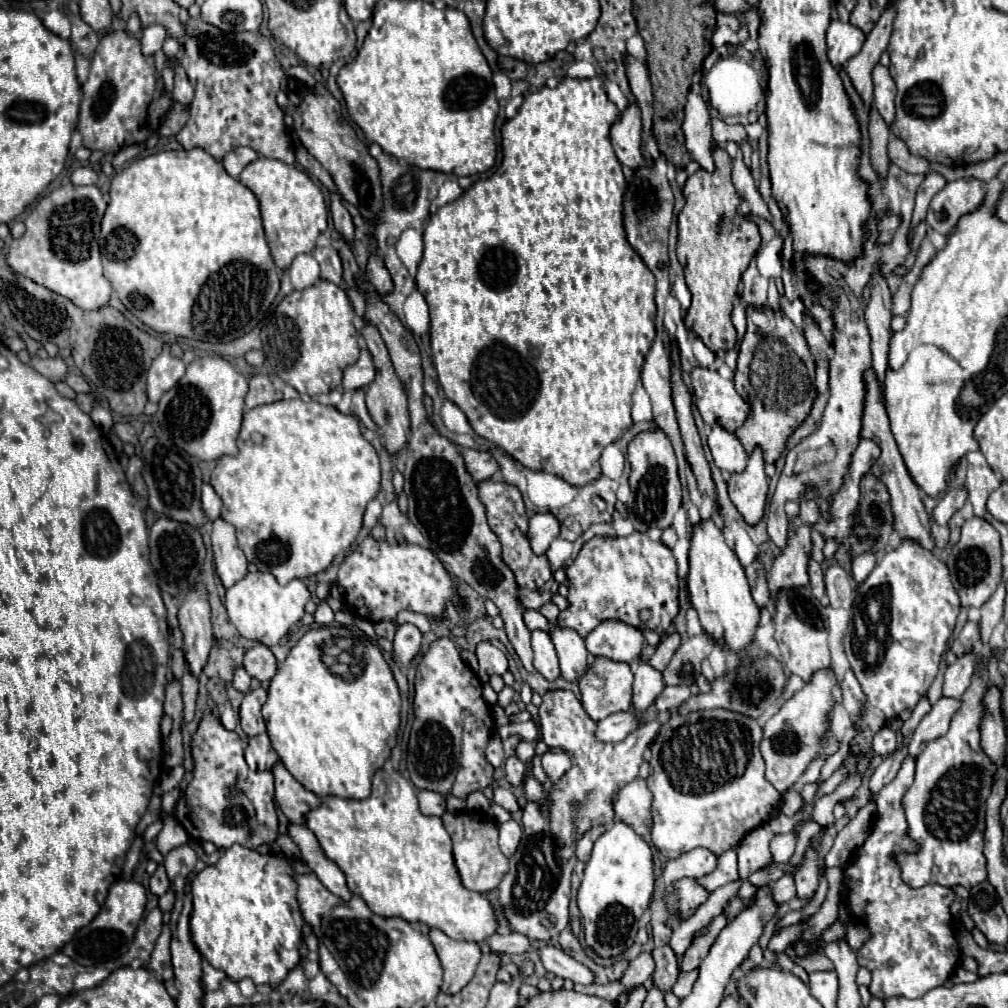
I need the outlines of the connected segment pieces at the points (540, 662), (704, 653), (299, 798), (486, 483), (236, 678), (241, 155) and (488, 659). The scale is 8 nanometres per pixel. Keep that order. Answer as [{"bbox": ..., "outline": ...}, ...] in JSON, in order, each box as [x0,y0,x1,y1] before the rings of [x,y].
[{"bbox":[531,630,561,682],"outline":[[[533,630],[531,632],[531,648],[535,654],[535,668],[539,674],[543,674],[549,682],[557,680],[561,676],[559,662],[557,662],[557,652],[551,642],[551,636],[543,630]]]},{"bbox":[663,634,715,686],"outline":[[[707,634],[693,636],[687,642],[683,642],[679,650],[673,654],[667,668],[663,670],[665,684],[667,686],[679,686],[679,684],[691,686],[697,674],[701,674],[701,662],[703,658],[709,656],[713,646],[715,642],[707,638]]]},{"bbox":[271,760,321,824],"outline":[[[281,760],[275,762],[271,772],[275,778],[275,800],[279,808],[289,820],[293,820],[295,824],[303,824],[305,812],[321,804],[321,798],[317,798],[311,790],[297,782],[291,772],[281,764]]]},{"bbox":[477,480,553,590],"outline":[[[483,480],[477,484],[479,488],[479,502],[485,506],[487,524],[497,534],[501,542],[501,558],[507,564],[507,568],[515,574],[515,582],[519,588],[527,590],[539,590],[553,574],[549,570],[549,562],[545,556],[533,554],[527,538],[527,514],[523,506],[523,498],[517,486],[499,482],[499,480]]]},{"bbox":[233,666,251,692],"outline":[[[243,666],[235,668],[235,672],[233,672],[233,686],[239,692],[247,692],[249,690],[249,684],[251,684],[251,676],[247,674],[247,670]]]},{"bbox":[221,146,259,178],"outline":[[[239,146],[239,148],[231,150],[231,152],[227,152],[227,154],[221,158],[221,164],[223,164],[223,168],[227,170],[227,174],[231,174],[233,178],[237,178],[237,176],[241,174],[241,170],[243,170],[249,162],[253,162],[255,158],[259,158],[257,152],[253,152],[251,148]]]},{"bbox":[475,642,507,682],"outline":[[[481,642],[475,650],[477,654],[477,660],[479,660],[479,670],[477,670],[477,676],[481,682],[487,682],[489,676],[493,674],[505,674],[507,672],[507,658],[505,654],[495,648],[491,642]]]}]

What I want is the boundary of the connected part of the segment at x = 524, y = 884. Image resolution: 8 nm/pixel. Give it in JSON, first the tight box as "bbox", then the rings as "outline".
{"bbox":[497,690,659,942],"outline":[[[555,690],[555,692],[547,692],[547,694],[543,696],[543,704],[539,706],[539,718],[541,718],[541,734],[543,734],[543,742],[545,742],[549,748],[565,750],[565,752],[571,756],[573,766],[571,766],[571,770],[565,772],[563,778],[557,780],[555,786],[549,790],[549,796],[551,796],[551,812],[549,812],[549,814],[541,814],[541,810],[537,810],[535,804],[527,804],[527,806],[523,808],[523,826],[525,826],[525,830],[523,830],[523,840],[521,840],[517,852],[509,858],[509,872],[505,874],[505,878],[503,878],[501,884],[499,884],[497,902],[501,904],[501,908],[503,908],[503,912],[505,912],[505,918],[509,920],[509,926],[511,926],[513,932],[519,932],[519,934],[527,936],[531,942],[549,942],[553,936],[559,936],[559,932],[561,932],[563,928],[567,928],[567,924],[569,924],[569,890],[571,890],[571,872],[573,872],[575,862],[577,862],[577,858],[575,858],[575,842],[577,842],[577,840],[579,840],[579,838],[581,838],[589,828],[593,828],[593,826],[599,826],[599,824],[603,824],[603,826],[611,826],[611,824],[613,824],[613,800],[617,798],[617,792],[619,792],[625,784],[631,784],[631,782],[637,778],[639,766],[641,766],[641,762],[643,762],[643,752],[645,752],[645,748],[651,744],[651,740],[657,736],[659,722],[649,722],[649,724],[645,724],[645,726],[639,726],[639,728],[637,728],[635,732],[631,732],[631,734],[629,734],[621,744],[613,744],[613,746],[611,746],[611,744],[599,742],[599,740],[593,736],[595,722],[587,716],[587,712],[583,710],[581,702],[575,698],[575,694],[573,694],[571,690]]]}

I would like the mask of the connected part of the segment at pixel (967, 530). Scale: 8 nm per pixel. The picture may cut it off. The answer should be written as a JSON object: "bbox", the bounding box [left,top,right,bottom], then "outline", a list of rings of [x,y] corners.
{"bbox":[947,518,1001,608],"outline":[[[969,518],[961,528],[959,542],[951,548],[947,558],[951,582],[961,598],[963,608],[983,606],[1001,582],[1001,544],[999,532],[985,518]]]}

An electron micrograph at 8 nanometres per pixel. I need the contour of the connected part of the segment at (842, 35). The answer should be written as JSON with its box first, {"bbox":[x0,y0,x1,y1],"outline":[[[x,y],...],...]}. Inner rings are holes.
{"bbox":[827,20,865,68],"outline":[[[833,20],[827,28],[827,57],[835,68],[841,68],[847,60],[851,60],[865,44],[865,34],[841,20]]]}

